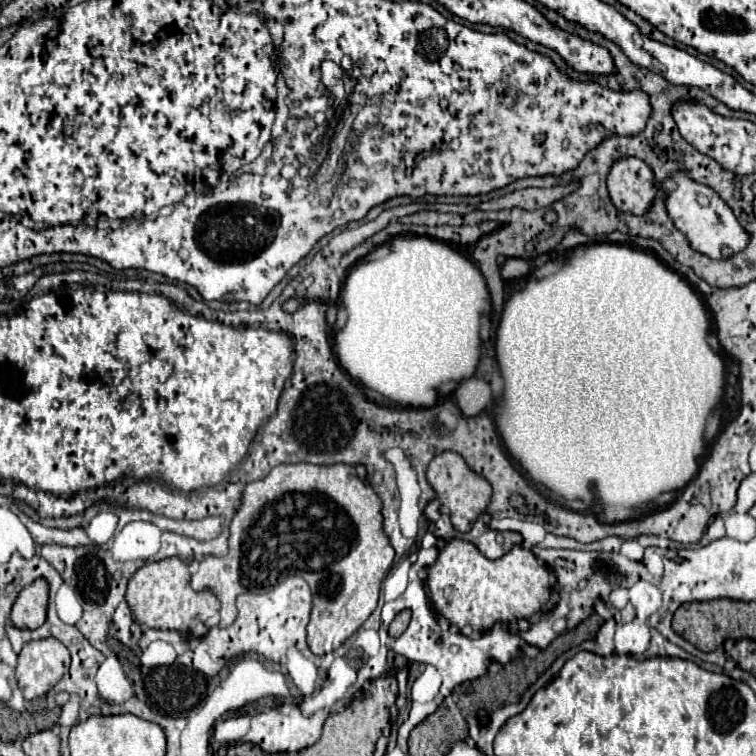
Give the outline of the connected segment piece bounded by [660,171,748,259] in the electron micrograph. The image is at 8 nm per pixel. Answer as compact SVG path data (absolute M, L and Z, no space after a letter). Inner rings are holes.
M674 171L670 175L670 179L676 183L676 189L666 191L660 187L660 191L666 197L664 205L666 205L668 217L688 237L690 245L696 251L700 251L712 259L724 259L724 257L740 253L740 249L744 249L744 245L748 243L748 233L740 227L736 215L720 199L720 195L714 189L710 189L708 185L692 181L684 171Z

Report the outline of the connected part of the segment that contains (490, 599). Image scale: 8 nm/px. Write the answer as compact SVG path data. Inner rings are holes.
M450 539L438 553L436 563L430 567L426 585L430 587L432 603L440 615L456 627L472 625L482 631L498 621L510 623L514 619L530 617L550 599L548 569L522 545L514 545L506 555L492 561L486 559L470 541Z

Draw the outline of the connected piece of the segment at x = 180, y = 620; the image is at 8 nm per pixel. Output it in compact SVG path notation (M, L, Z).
M166 557L140 567L128 581L126 601L140 625L174 631L190 631L196 621L206 621L220 609L220 601L214 593L194 591L190 587L190 571L180 557Z

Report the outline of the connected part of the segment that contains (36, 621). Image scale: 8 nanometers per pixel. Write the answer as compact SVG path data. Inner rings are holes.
M40 577L20 591L20 595L14 601L10 619L18 629L36 629L46 621L46 607L48 583Z

